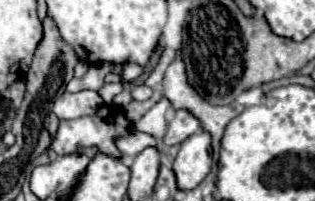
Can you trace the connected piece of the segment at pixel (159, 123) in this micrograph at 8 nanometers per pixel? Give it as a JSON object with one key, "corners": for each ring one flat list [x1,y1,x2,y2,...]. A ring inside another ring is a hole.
{"corners":[[162,97,134,127,138,131,144,131,144,133,150,133,154,137,162,137,166,133,166,119,164,119,164,113,166,109,170,107,170,101,166,97]]}

